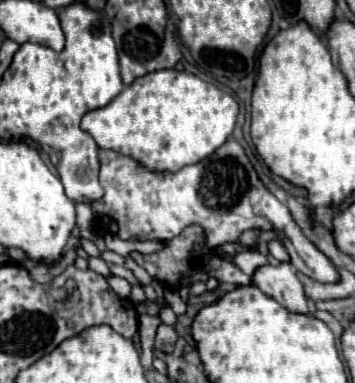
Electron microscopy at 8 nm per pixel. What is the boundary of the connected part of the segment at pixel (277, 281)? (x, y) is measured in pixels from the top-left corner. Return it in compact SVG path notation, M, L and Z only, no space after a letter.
M279 264L279 266L261 266L253 274L253 284L261 288L263 294L277 300L283 308L297 314L309 314L307 296L303 292L303 284L293 270L293 264Z

